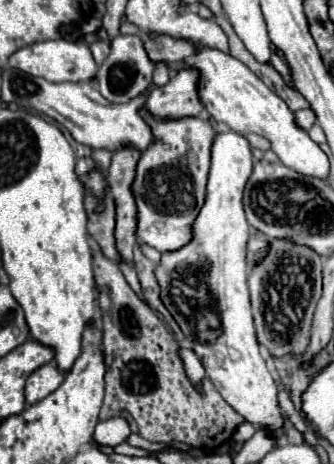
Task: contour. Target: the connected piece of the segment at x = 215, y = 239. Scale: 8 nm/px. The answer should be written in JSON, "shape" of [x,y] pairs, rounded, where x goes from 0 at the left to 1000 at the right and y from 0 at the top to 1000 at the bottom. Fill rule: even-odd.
{"shape":[[[653,284],[635,310],[635,362],[617,440],[605,444],[581,478],[581,513],[563,530],[485,547],[485,565],[467,573],[467,599],[485,621],[485,651],[545,703],[563,733],[575,733],[575,754],[611,784],[617,810],[641,823],[659,853],[754,918],[802,927],[802,940],[838,948],[856,940],[850,897],[826,862],[826,828],[796,793],[766,733],[760,690],[749,672],[749,642],[737,593],[749,582],[737,552],[737,522],[749,487],[725,453],[725,409],[754,375],[754,323],[743,302],[713,284]],[[521,582],[605,582],[623,629],[647,651],[635,685],[593,685],[575,694],[533,668],[509,642],[509,603]]]}

